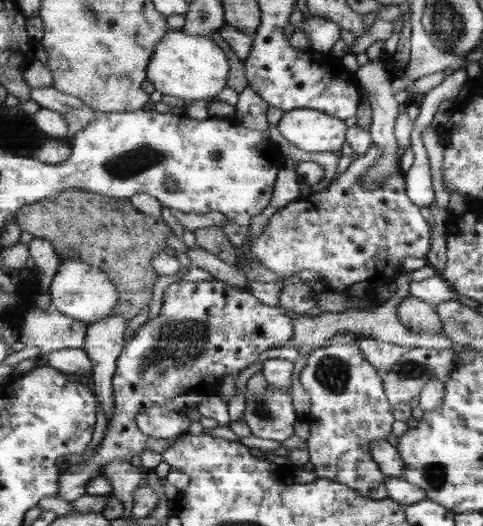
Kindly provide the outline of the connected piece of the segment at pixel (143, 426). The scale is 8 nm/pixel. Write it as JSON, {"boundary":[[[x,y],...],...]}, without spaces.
{"boundary":[[[157,405],[136,413],[136,426],[150,438],[173,439],[187,433],[190,422],[186,412],[170,411]]]}

